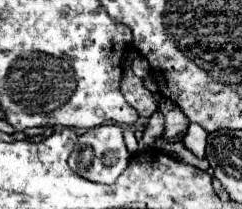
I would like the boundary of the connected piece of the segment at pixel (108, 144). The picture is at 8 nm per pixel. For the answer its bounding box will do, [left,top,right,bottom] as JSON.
[69,125,131,185]

